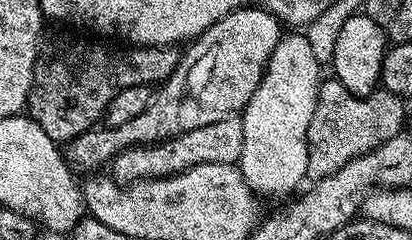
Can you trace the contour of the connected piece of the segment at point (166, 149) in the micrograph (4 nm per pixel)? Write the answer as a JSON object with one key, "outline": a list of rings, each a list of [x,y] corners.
{"outline":[[[233,115],[226,119],[218,119],[218,123],[206,123],[206,127],[194,127],[194,131],[186,131],[177,137],[168,137],[155,145],[131,145],[123,153],[112,158],[110,175],[120,185],[133,185],[135,181],[149,181],[152,177],[168,177],[171,173],[180,173],[195,165],[205,165],[211,161],[236,165],[242,155],[242,123],[240,117]]]}

